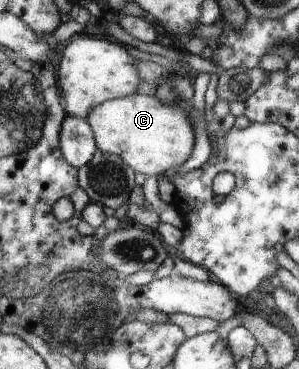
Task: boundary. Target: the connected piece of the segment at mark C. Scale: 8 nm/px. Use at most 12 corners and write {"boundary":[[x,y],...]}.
{"boundary":[[134,94],[89,113],[97,147],[135,173],[188,161],[193,123]]}

